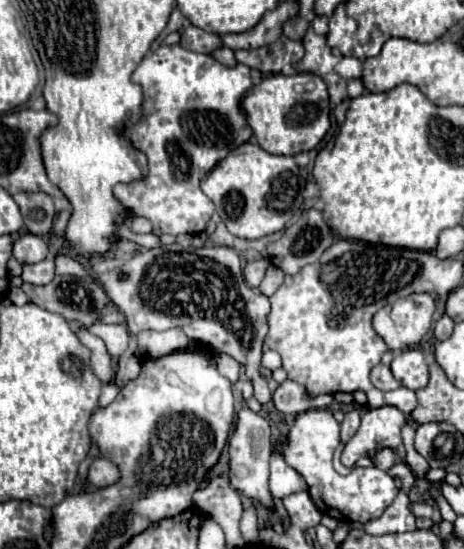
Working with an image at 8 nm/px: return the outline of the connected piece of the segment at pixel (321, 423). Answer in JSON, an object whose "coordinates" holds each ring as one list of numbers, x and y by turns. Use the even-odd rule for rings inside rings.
{"coordinates":[[309,409,299,413,283,441,283,457,289,467,293,467,307,483,309,495,317,509,333,519,367,523,379,517,397,497,397,487,393,479,377,467,359,467,349,475,339,475,333,469,333,453,339,445,339,423,327,409]]}

